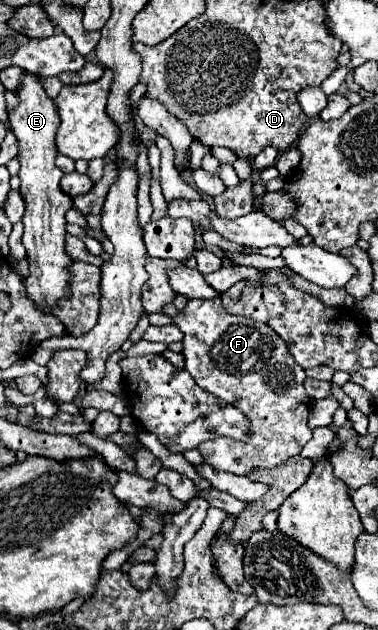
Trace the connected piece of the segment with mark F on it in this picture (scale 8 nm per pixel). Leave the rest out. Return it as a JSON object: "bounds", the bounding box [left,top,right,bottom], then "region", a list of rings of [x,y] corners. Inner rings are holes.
{"bounds":[175,299,311,475],"region":[[[189,299],[181,315],[175,317],[175,325],[185,335],[185,369],[195,383],[251,419],[253,439],[249,443],[227,437],[205,441],[199,447],[205,463],[219,471],[245,475],[253,467],[271,469],[285,459],[299,455],[303,445],[311,439],[311,429],[307,425],[309,397],[303,389],[307,375],[289,353],[285,341],[265,323],[229,315],[219,299]]]}

